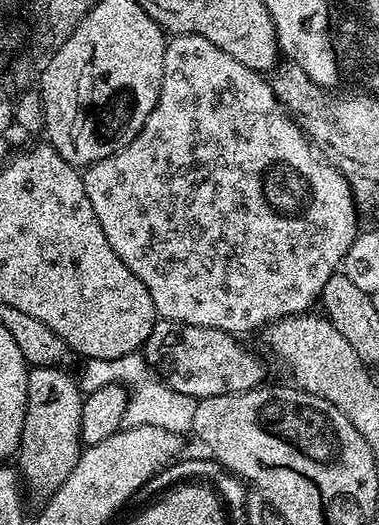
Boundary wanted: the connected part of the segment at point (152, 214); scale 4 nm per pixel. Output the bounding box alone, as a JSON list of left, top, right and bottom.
[83,33,358,335]

